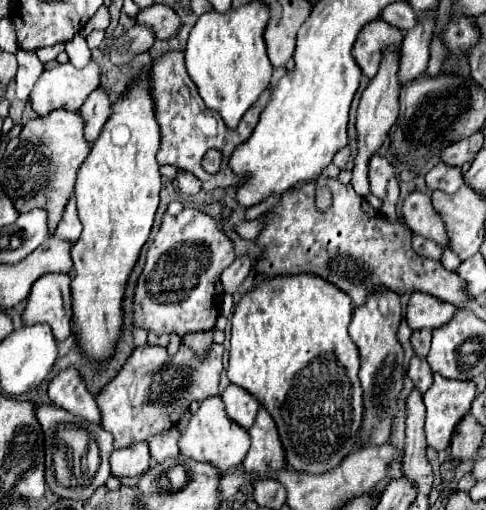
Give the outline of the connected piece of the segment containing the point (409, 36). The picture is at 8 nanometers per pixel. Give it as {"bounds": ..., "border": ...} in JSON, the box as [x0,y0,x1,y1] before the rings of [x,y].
{"bounds":[399,20,433,88],"border":[[[425,20],[413,30],[405,32],[401,58],[399,58],[399,86],[401,88],[425,72],[425,66],[429,62],[431,32],[433,32],[433,24]]]}

